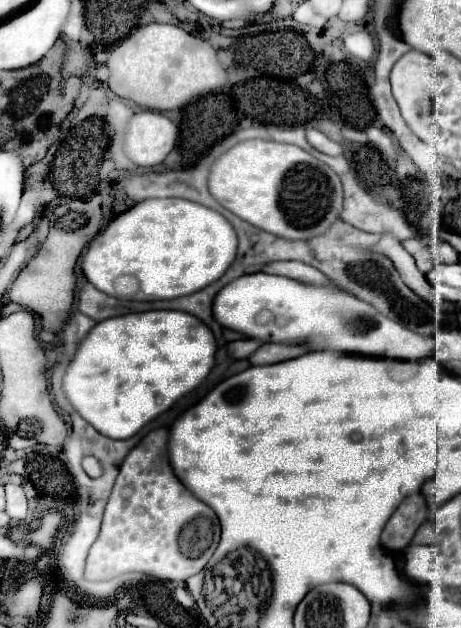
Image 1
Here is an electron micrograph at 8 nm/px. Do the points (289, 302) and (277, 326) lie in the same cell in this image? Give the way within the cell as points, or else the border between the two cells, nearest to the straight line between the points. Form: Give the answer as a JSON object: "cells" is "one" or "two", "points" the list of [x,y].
{"cells":"one","points":[[295,309]]}

